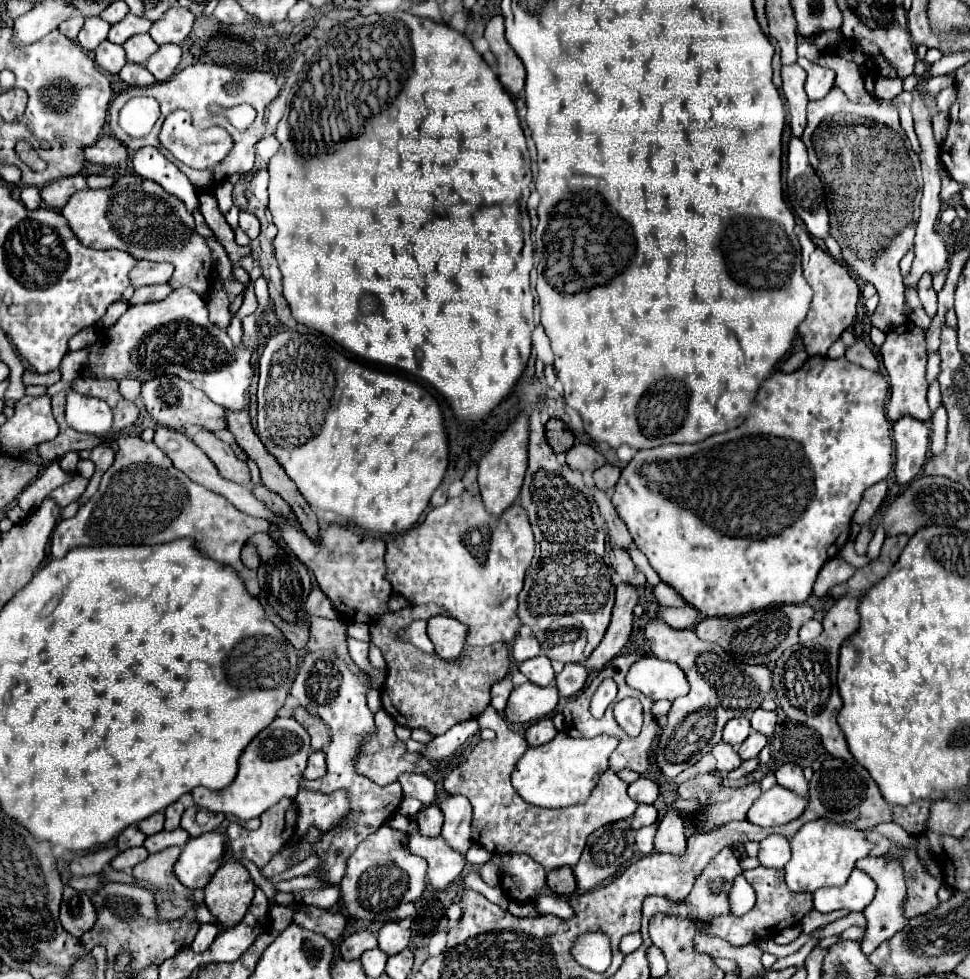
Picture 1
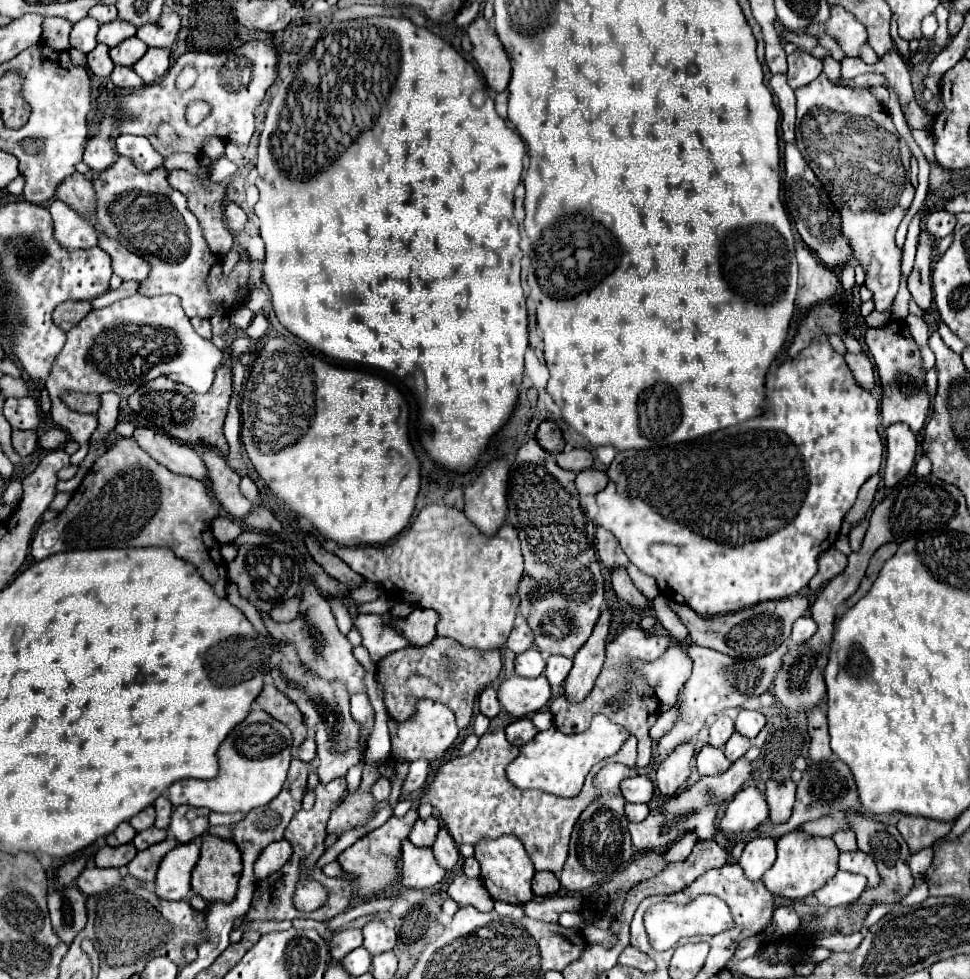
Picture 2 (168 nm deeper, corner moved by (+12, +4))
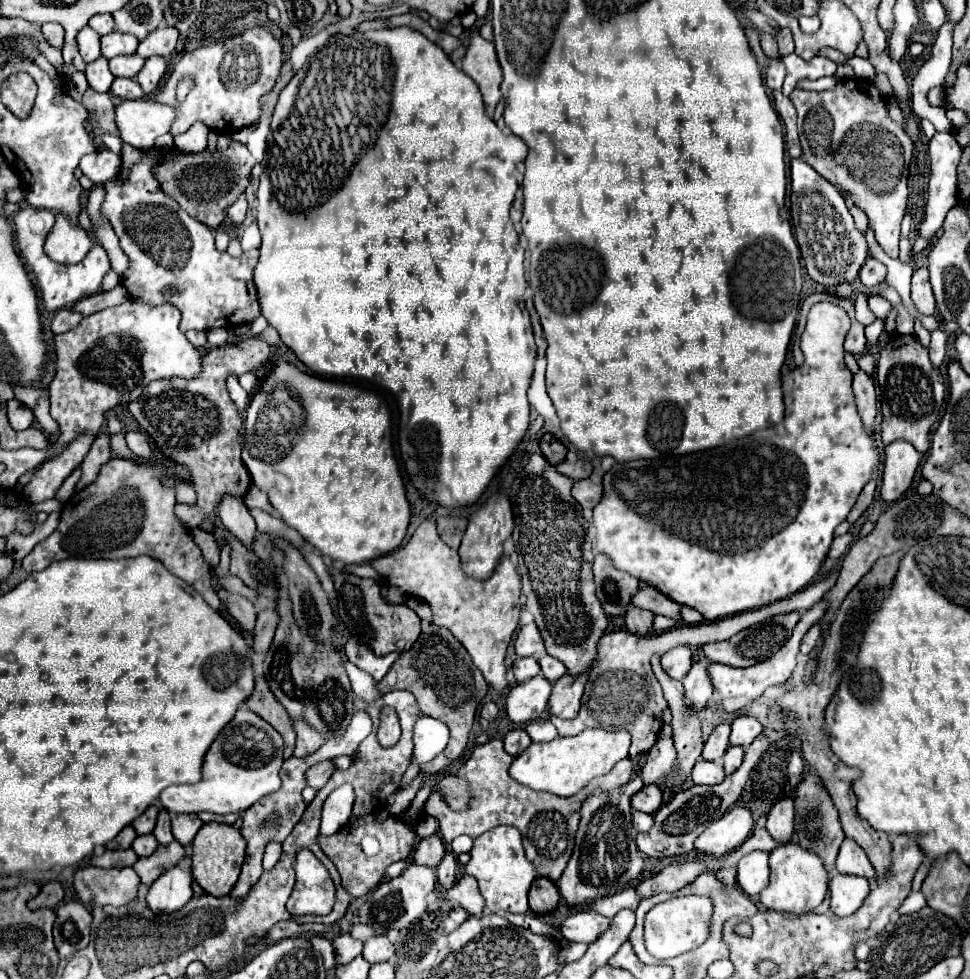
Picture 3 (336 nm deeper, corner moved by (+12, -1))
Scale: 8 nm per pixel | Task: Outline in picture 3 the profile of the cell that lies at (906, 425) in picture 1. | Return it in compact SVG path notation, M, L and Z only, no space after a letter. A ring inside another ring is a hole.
M897 440L885 446L885 468L881 484L881 498L885 502L893 502L903 496L903 492L913 482L919 462L921 454L905 440Z

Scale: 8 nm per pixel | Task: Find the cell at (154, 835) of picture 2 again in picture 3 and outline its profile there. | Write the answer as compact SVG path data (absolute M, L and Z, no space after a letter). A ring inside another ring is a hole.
M145 834L145 836L137 836L131 848L137 852L137 856L151 856L157 846L159 846L157 838L153 834Z

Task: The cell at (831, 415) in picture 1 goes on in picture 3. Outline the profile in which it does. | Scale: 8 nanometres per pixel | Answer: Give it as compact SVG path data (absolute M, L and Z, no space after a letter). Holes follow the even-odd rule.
M819 302L811 308L811 312L807 316L805 332L801 336L801 350L805 354L805 362L781 378L783 394L785 394L785 420L779 426L757 430L755 434L745 436L741 440L733 440L727 446L693 452L687 456L655 458L655 460L629 460L629 462L613 464L613 468L603 478L603 498L593 508L593 526L597 530L597 550L607 554L613 560L615 568L629 572L637 580L649 582L659 592L669 596L673 602L677 602L681 606L695 608L697 612L703 614L705 620L717 620L717 618L733 616L733 614L739 614L739 612L745 612L751 608L761 608L761 606L783 600L783 598L803 590L813 580L813 576L819 572L819 568L829 552L829 546L833 542L833 530L847 518L859 492L871 480L873 468L877 468L877 464L879 464L875 432L865 428L861 422L861 416L855 406L855 396L851 390L853 374L843 362L843 340L845 340L847 330L849 330L849 316L843 308L833 306L829 302Z

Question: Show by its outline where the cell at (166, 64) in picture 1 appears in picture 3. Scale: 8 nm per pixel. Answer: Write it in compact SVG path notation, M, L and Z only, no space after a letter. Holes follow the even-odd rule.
M153 56L153 58L149 58L149 60L145 62L145 66L141 68L141 72L137 74L137 82L141 84L141 88L143 88L145 94L151 94L151 92L157 88L159 80L161 80L163 74L165 74L165 68L167 68L167 64L165 64L165 60L159 58L159 56Z

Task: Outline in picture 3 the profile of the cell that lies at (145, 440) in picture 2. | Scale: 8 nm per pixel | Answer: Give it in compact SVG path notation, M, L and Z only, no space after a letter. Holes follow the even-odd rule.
M127 432L125 440L127 440L127 446L131 448L131 452L135 452L139 458L143 458L143 460L153 458L153 446L144 432Z

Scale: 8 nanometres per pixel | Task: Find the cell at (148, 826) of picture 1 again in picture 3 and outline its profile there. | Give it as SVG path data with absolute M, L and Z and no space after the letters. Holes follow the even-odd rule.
M149 806L147 812L141 814L131 826L137 830L137 834L145 834L145 832L151 832L155 828L155 820L157 820L157 808Z

